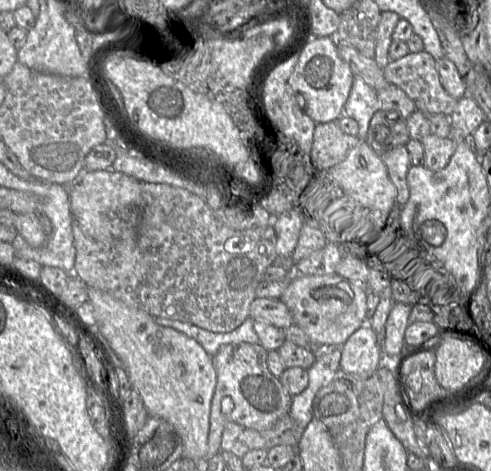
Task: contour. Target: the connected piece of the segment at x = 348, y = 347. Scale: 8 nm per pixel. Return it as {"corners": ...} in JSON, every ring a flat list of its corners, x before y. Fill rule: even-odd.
{"corners":[[369,324,357,329,340,350,340,369,360,378,370,377,380,366,387,364,382,346]]}

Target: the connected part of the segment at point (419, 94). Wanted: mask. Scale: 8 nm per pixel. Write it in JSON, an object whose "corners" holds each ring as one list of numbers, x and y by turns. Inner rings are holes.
{"corners":[[425,50,390,61,383,73,388,83,401,88,414,101,416,108,426,115,438,113,450,116,457,105,458,100,447,93,441,84,437,61]]}

